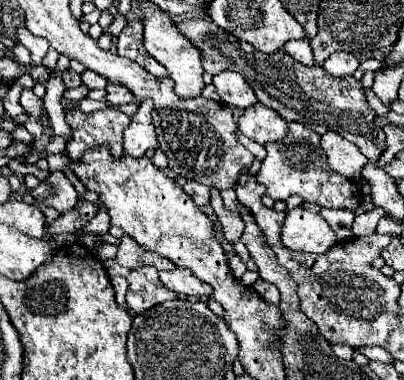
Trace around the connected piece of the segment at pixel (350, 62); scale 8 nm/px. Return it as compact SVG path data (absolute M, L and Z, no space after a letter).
M334 53L334 55L330 55L326 61L324 61L324 69L332 75L332 77L348 77L348 75L352 75L356 69L358 69L358 65L360 65L360 61L354 57L354 55L350 55L350 53Z

